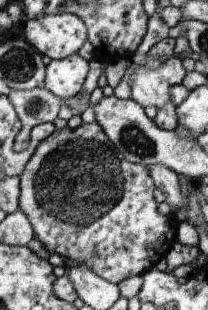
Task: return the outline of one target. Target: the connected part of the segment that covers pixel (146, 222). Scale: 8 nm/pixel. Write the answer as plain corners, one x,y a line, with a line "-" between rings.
94,121
91,124
82,123
77,129
64,127
61,130
56,130
52,136
45,138
44,141
38,145
36,152
30,157
29,164
25,166
25,172
19,178
21,179
20,192
20,208
28,217
32,225
34,236
38,238
45,250
53,256
54,259
59,260
63,258
71,258
76,262
84,264
86,268
94,271
99,277
106,279
108,282
118,285
126,278
143,275
147,270
152,269
157,262
166,258
166,254
170,252
172,246
176,242
176,222
172,220
173,214
160,214
154,202
154,183
152,182
152,175
148,172
148,168
138,163
131,163
125,159
118,152
117,147
109,139
109,136
102,130
102,127

